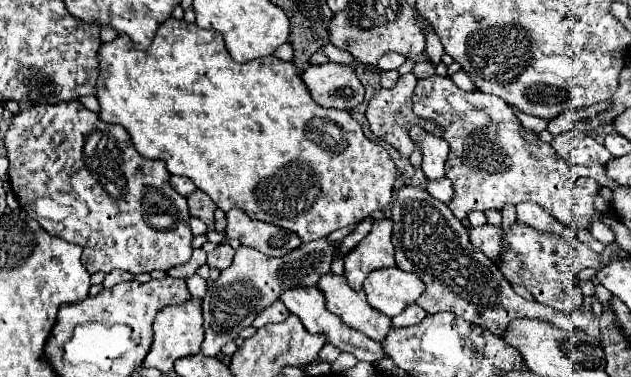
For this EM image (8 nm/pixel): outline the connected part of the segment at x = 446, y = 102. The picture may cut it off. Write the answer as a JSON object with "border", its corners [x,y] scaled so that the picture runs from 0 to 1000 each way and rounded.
{"border":[[[685,202],[662,210],[655,239],[655,297],[667,313],[693,318],[705,340],[702,366],[715,382],[712,419],[708,419],[708,472],[721,493],[721,525],[712,536],[712,557],[727,578],[737,584],[746,557],[794,557],[800,541],[823,541],[829,531],[845,531],[857,541],[873,573],[905,605],[930,605],[940,584],[949,578],[949,562],[940,552],[940,520],[946,515],[949,488],[937,472],[921,472],[899,446],[892,419],[883,419],[873,382],[857,377],[854,361],[826,334],[826,324],[810,297],[810,281],[788,255],[765,249],[765,244],[737,244],[718,223],[718,212]]]}

